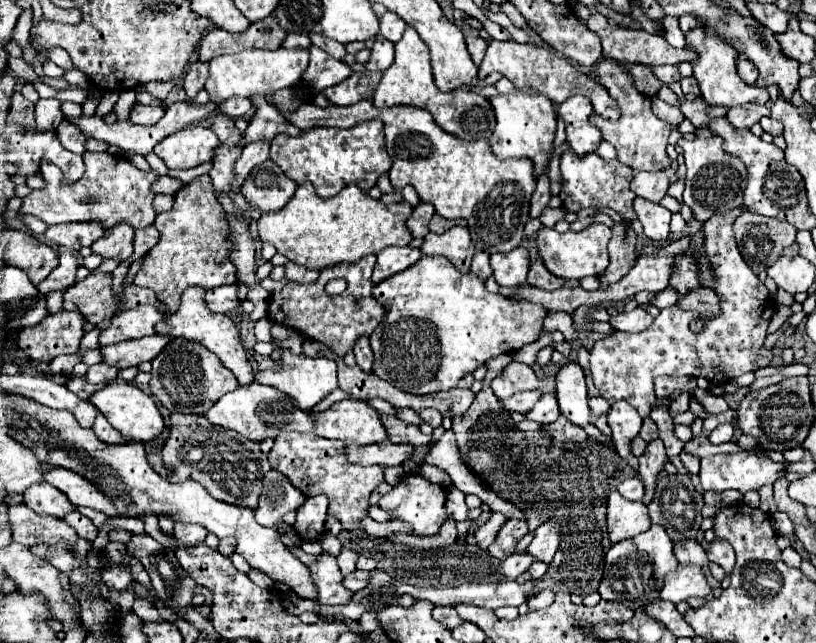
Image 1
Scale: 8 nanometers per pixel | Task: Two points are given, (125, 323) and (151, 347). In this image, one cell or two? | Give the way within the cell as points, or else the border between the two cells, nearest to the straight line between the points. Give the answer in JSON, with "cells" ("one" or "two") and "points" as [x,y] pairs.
{"cells":"two","points":[[101,347],[115,345],[115,343],[122,343],[123,341],[133,339],[147,338],[148,336],[156,334]]}

